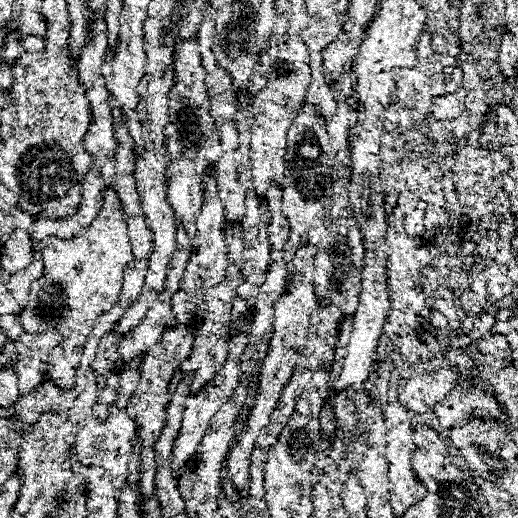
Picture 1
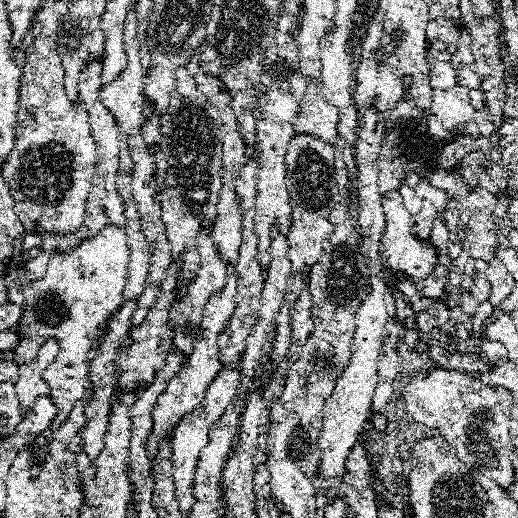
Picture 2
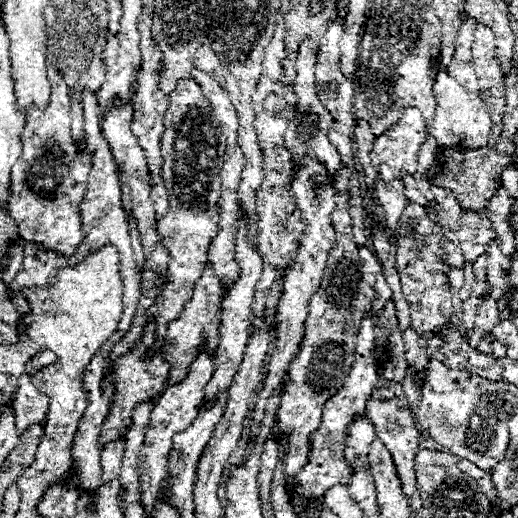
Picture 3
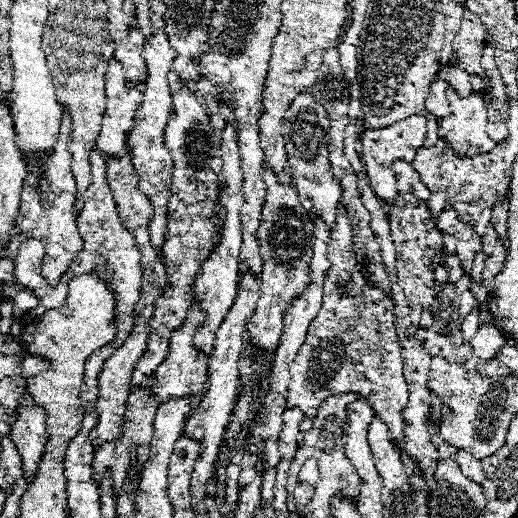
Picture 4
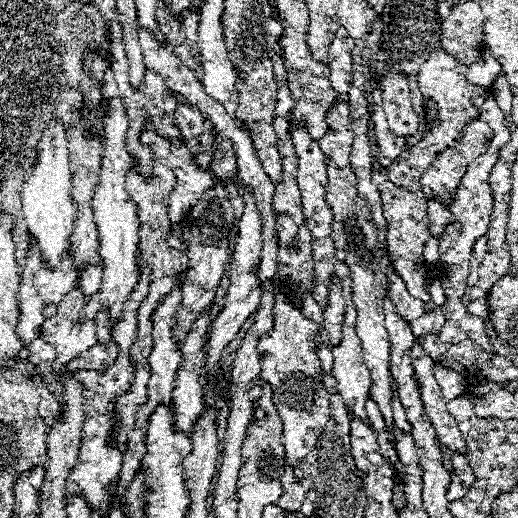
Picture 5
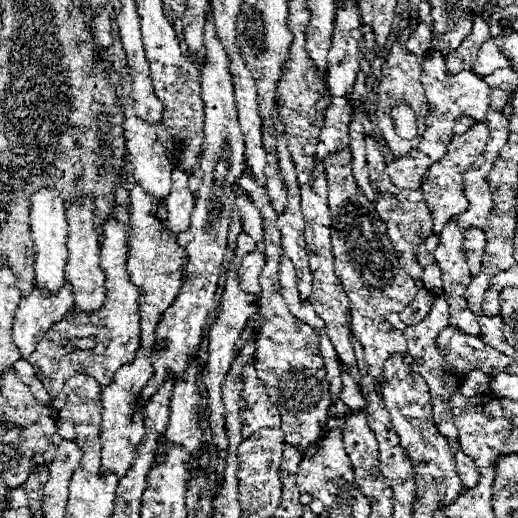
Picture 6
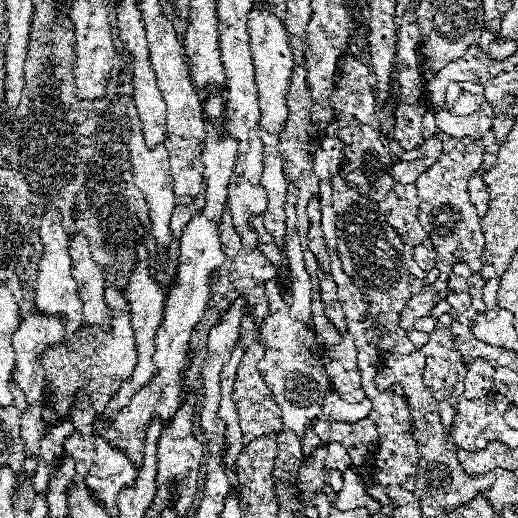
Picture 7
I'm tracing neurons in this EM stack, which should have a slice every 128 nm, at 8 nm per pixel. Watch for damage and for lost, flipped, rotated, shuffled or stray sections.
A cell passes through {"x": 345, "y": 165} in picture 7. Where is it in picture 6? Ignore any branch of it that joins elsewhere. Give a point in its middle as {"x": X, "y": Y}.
{"x": 409, "y": 221}

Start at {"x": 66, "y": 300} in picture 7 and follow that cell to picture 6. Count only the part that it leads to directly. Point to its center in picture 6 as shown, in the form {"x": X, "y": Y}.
{"x": 49, "y": 227}

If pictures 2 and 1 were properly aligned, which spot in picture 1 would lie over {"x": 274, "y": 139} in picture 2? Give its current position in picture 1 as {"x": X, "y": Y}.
{"x": 274, "y": 139}

